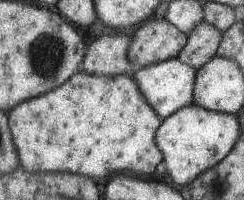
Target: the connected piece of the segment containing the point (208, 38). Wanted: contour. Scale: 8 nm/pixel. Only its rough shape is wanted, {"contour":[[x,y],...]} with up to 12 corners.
{"contour":[[203,20],[177,59],[197,71],[217,55],[221,32]]}

